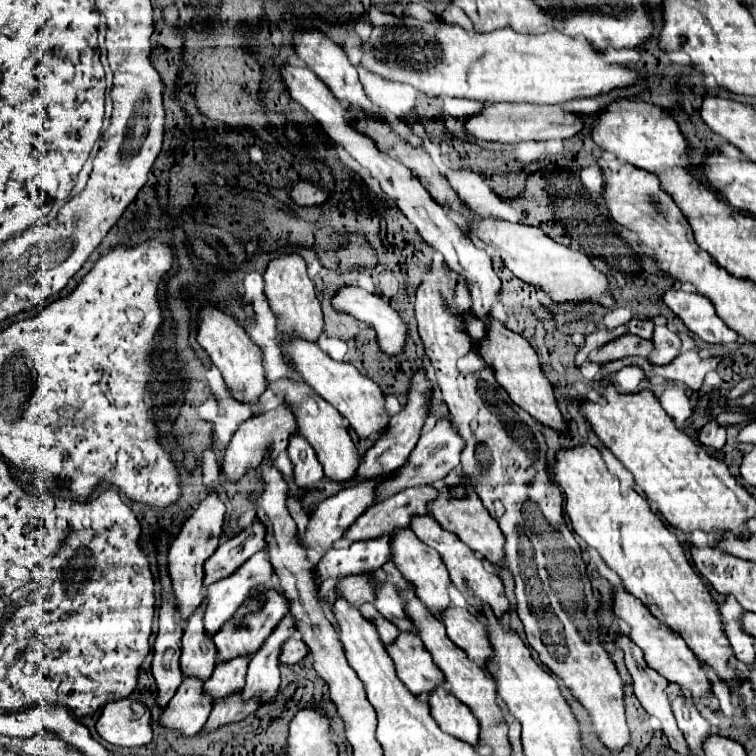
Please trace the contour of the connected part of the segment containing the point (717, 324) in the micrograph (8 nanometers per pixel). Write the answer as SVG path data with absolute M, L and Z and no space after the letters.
M672 289L664 293L664 303L678 315L684 325L696 333L706 343L738 341L738 333L732 331L714 311L714 305L700 293L686 293L682 289Z

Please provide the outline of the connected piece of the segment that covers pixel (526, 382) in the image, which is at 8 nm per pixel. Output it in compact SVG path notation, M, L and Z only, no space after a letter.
M488 315L488 321L490 321L490 325L486 329L486 339L482 339L482 343L478 343L478 353L482 353L482 359L486 359L486 363L490 363L498 383L508 391L510 399L518 407L528 411L536 421L540 421L542 425L548 425L556 431L566 431L562 413L558 411L558 405L556 405L556 399L552 393L552 385L542 373L538 355L532 349L532 345L518 333L510 331L500 321L496 321L492 315Z

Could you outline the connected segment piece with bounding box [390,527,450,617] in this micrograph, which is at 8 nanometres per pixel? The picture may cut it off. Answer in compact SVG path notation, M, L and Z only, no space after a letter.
M398 527L398 531L390 533L390 549L392 549L392 563L396 565L396 569L404 575L406 581L410 581L416 587L416 595L438 617L450 603L450 597L448 597L450 577L440 555L434 549L430 549L426 543L422 543L414 535L414 531L410 531L410 527Z

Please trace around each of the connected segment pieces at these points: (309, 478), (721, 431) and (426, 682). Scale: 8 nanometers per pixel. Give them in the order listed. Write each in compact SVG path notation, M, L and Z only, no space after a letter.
M300 433L290 437L288 455L294 463L294 479L300 489L314 487L318 481L324 479L324 471L316 457L316 451L310 447L310 443L306 443L306 439L302 439Z
M706 423L702 429L700 429L700 443L710 447L710 449L722 449L724 443L726 443L726 429L718 423Z
M400 631L398 639L384 647L396 665L398 679L414 695L430 693L436 685L444 683L442 671L434 665L430 653L424 649L418 635L406 635L406 631Z

